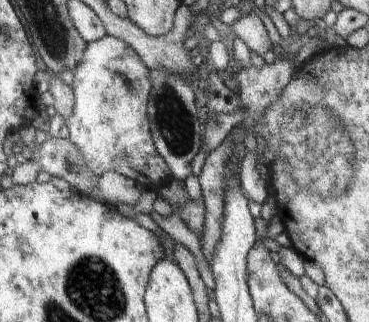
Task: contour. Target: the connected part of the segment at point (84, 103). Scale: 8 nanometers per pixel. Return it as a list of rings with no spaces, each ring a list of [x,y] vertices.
[[[108,34],[87,43],[73,81],[70,87],[73,89],[75,108],[71,117],[65,120],[65,125],[70,131],[68,139],[74,143],[93,174],[98,177],[104,172],[115,171],[133,179],[140,187],[154,191],[158,191],[163,183],[172,179],[168,164],[155,148],[149,128],[147,107],[152,89],[150,70],[140,61],[139,55],[132,47]]]

